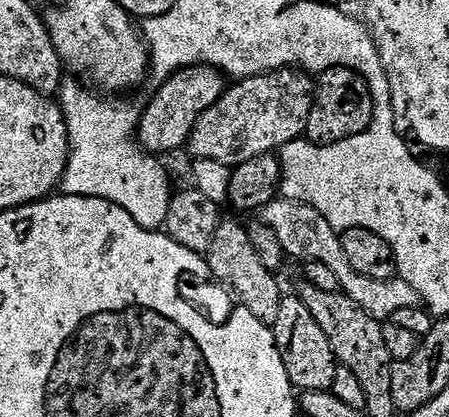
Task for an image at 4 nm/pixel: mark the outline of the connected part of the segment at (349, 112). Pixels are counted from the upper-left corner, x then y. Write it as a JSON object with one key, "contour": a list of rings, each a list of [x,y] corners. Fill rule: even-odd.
{"contour":[[[330,68],[317,80],[315,106],[311,111],[309,139],[320,146],[339,144],[342,140],[351,140],[368,131],[371,119],[377,113],[373,89],[367,85],[367,76],[354,72],[352,68]]]}

